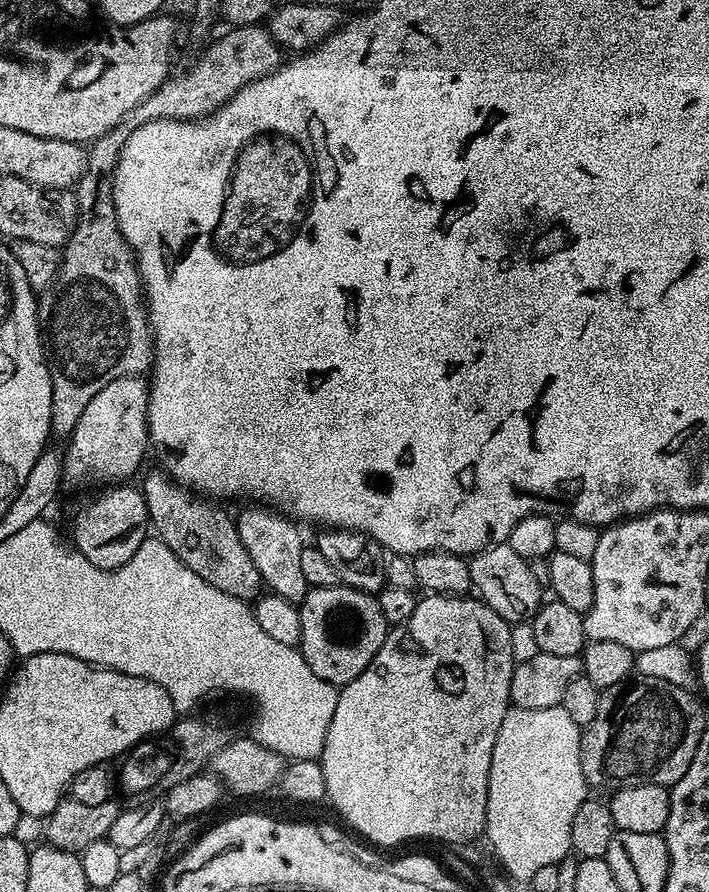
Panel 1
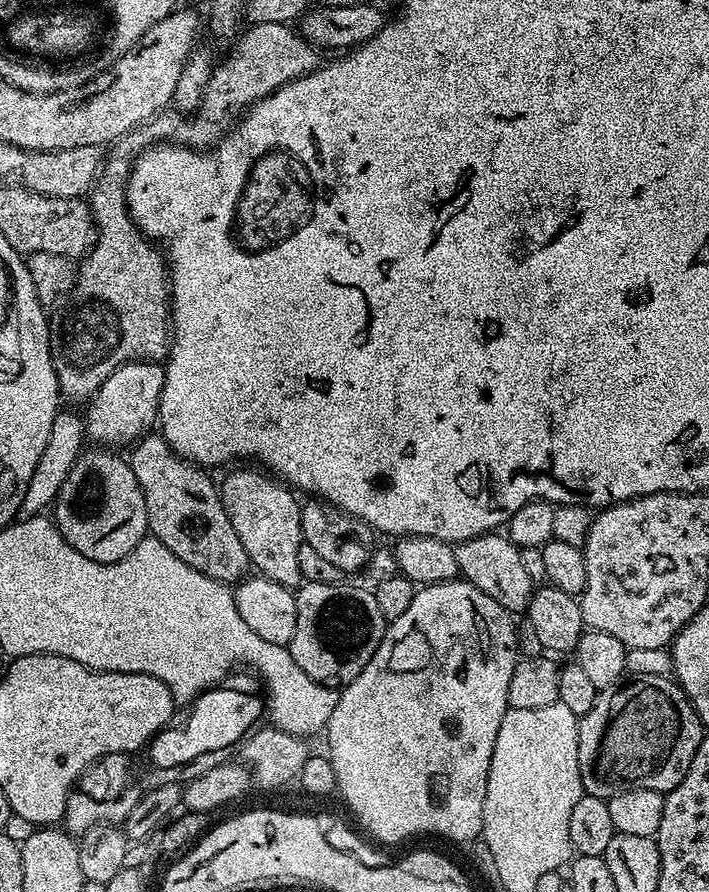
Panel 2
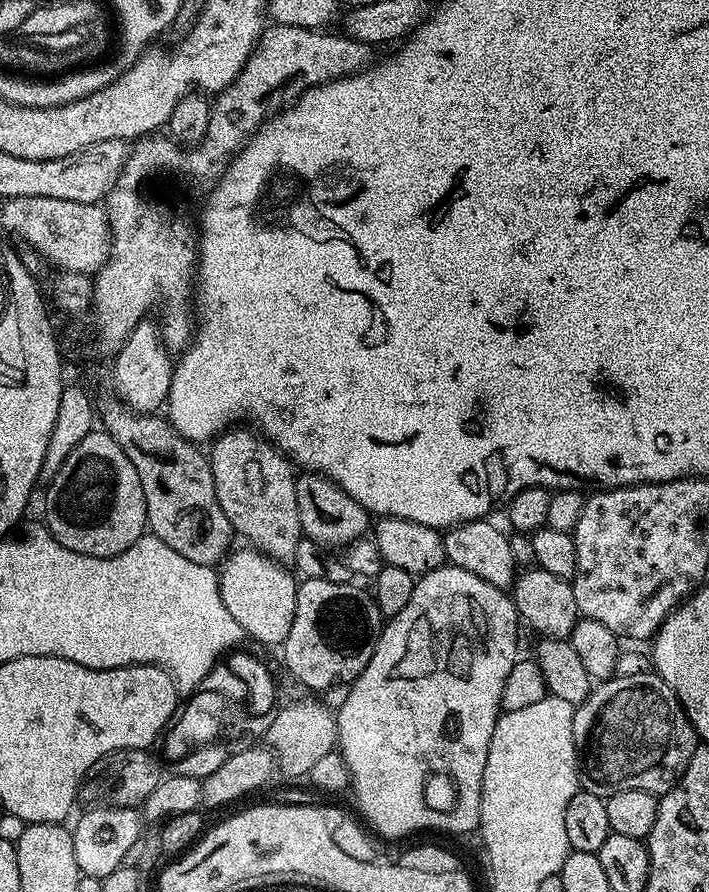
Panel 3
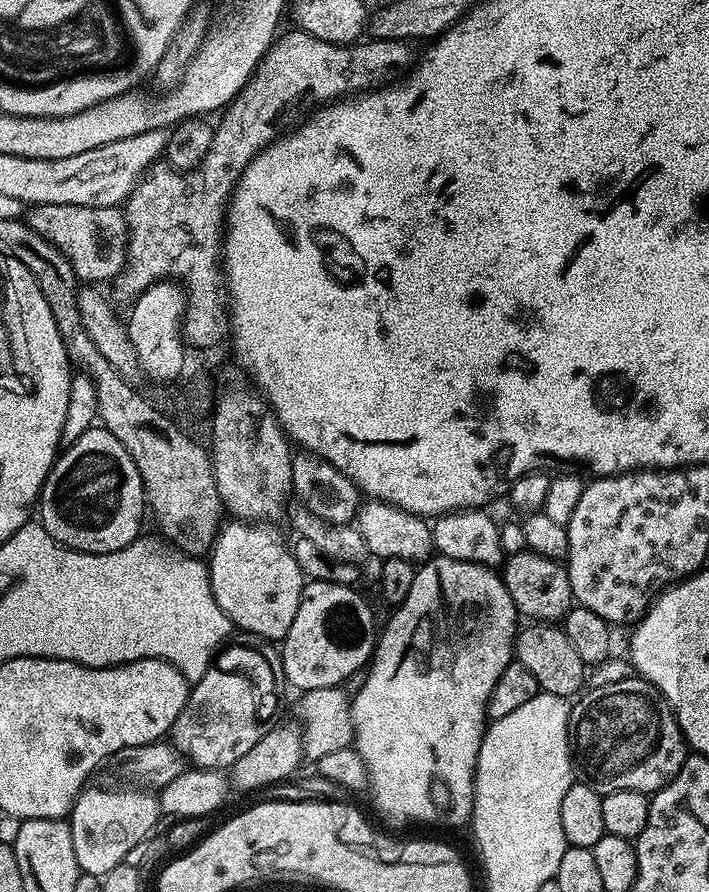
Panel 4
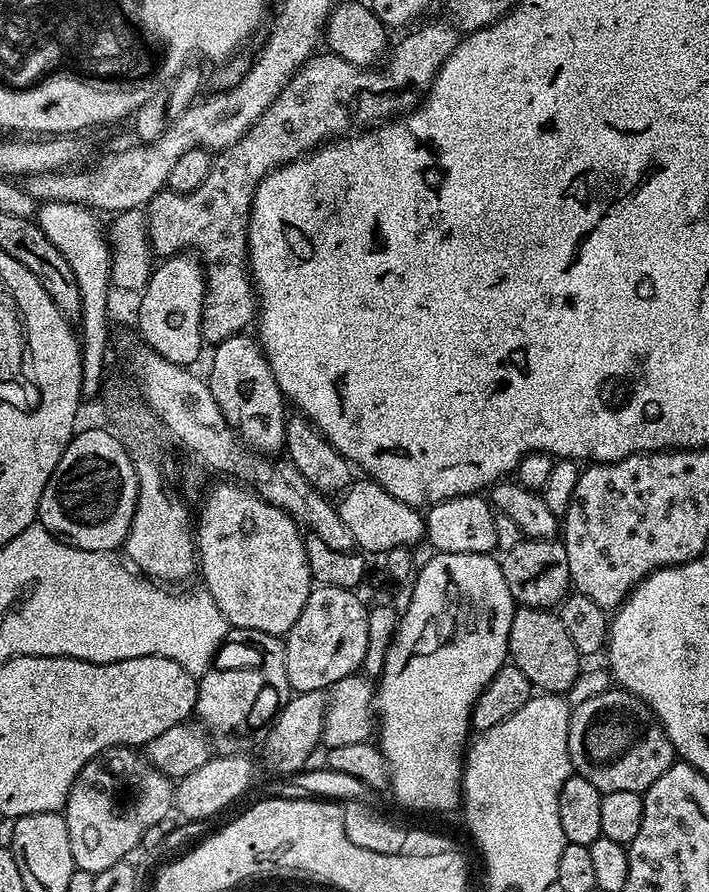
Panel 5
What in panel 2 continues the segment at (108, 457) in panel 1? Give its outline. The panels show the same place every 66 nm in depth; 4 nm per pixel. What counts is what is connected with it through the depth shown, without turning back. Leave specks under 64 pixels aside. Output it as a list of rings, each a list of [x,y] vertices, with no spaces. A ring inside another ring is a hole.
[[[131,360],[129,364],[118,366],[118,370],[114,370],[114,374],[110,374],[110,378],[106,378],[106,382],[102,382],[99,390],[87,401],[88,412],[83,413],[87,439],[89,441],[97,440],[95,443],[100,446],[128,443],[131,445],[139,441],[145,434],[151,433],[160,415],[160,395],[163,385],[164,368],[159,363]]]

